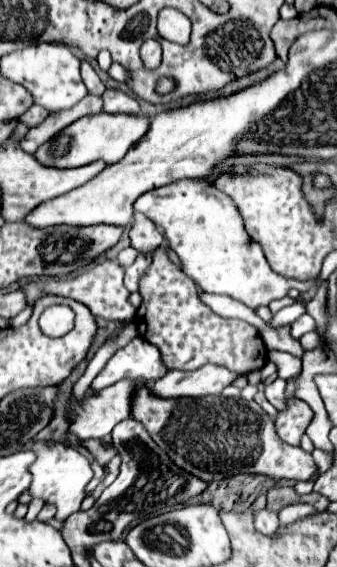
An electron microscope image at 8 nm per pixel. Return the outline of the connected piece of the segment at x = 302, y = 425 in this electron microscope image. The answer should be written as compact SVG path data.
M289 398L286 410L279 412L275 420L276 432L287 444L300 446L300 437L304 435L310 421L312 421L310 407L300 399Z

